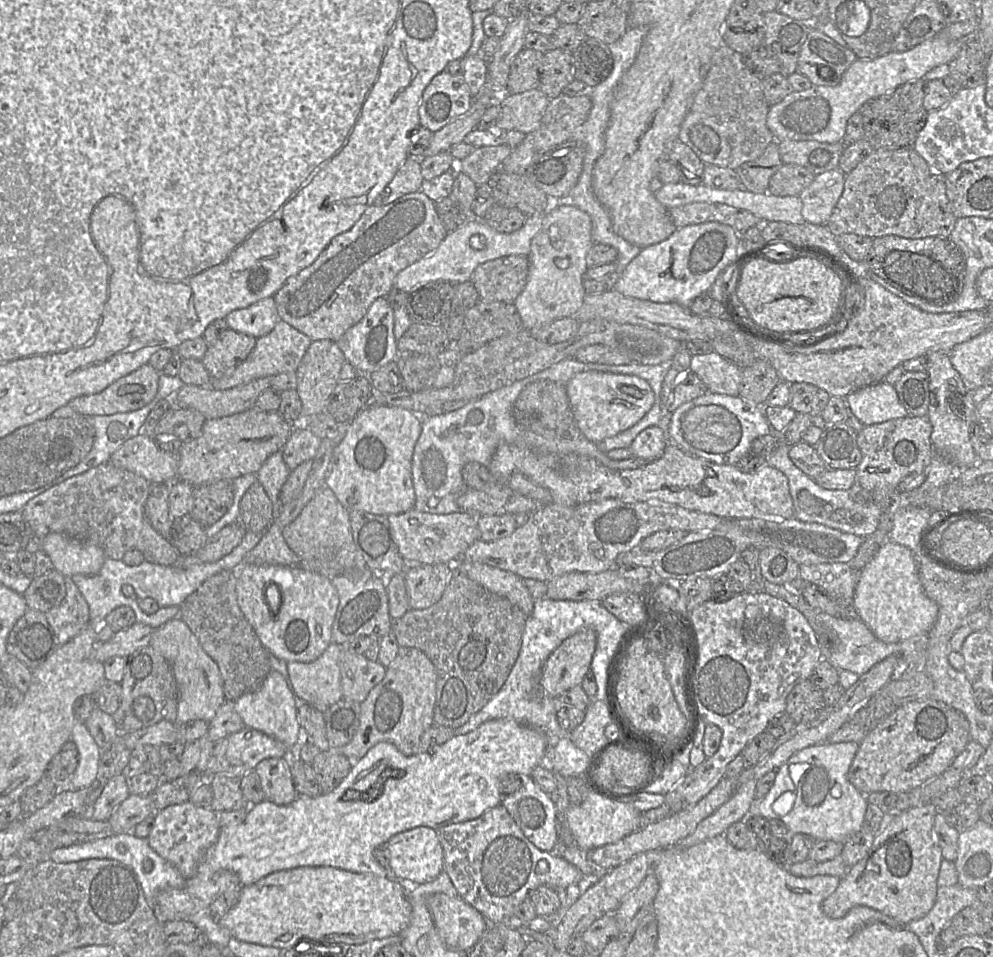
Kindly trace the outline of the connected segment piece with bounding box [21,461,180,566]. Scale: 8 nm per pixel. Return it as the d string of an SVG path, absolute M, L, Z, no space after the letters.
M109 461L51 487L29 500L21 511L32 528L33 536L41 541L47 534L56 532L101 546L109 559L122 560L127 551L135 549L141 551L148 562L172 566L180 556L178 550L152 527L145 516L150 487L151 483L142 476Z

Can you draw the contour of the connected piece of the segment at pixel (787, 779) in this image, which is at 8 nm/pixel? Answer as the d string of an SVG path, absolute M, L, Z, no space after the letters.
M855 742L822 743L795 753L776 774L773 786L762 800L755 800L748 816L783 821L791 833L807 834L817 841L831 840L844 844L862 830L867 810L866 795L859 792L847 778L850 765L858 751Z

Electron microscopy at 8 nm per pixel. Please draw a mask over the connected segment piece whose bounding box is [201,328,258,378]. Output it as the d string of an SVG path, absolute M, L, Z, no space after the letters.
M229 328L208 346L201 362L212 378L222 378L249 356L257 339Z

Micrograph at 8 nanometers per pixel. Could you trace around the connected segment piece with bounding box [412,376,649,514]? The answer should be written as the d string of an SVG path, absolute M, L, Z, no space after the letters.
M528 376L470 401L454 411L422 417L422 431L412 458L415 509L434 514L463 511L457 504L457 499L469 488L462 476L463 467L469 462L478 462L488 468L494 453L502 443L526 446L541 453L578 453L592 457L614 471L636 469L649 463L636 458L629 448L603 453L596 444L586 442L583 436L562 437L552 432L538 435L527 427L518 425L513 416L514 404L521 391L529 384L531 383Z

